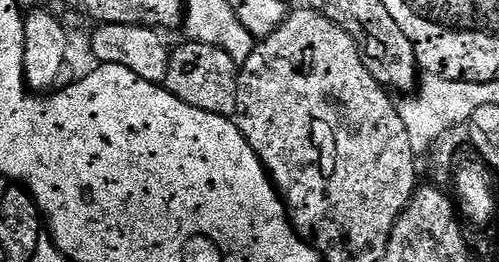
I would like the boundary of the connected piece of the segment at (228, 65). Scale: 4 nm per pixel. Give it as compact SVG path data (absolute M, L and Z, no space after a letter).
M185 40L184 45L171 50L168 58L164 88L170 90L178 99L198 107L202 111L210 111L214 115L235 118L238 107L238 79L240 70L238 63L213 45L201 41Z

